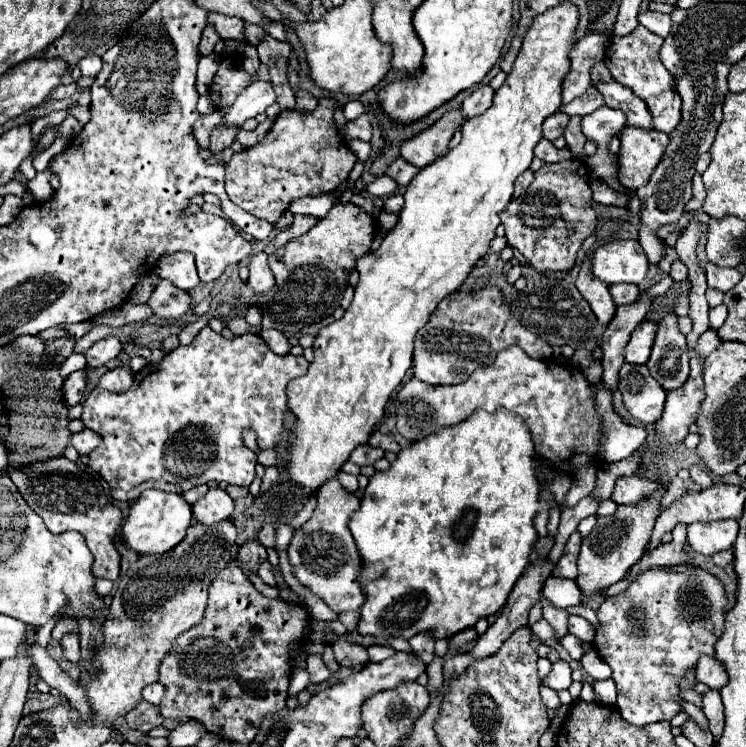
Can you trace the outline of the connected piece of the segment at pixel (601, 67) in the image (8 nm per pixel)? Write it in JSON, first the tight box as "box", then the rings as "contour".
{"box":[591,64,613,84],"contour":[[[597,64],[597,66],[593,68],[593,72],[591,72],[591,80],[593,80],[593,84],[599,84],[599,82],[611,82],[613,76],[609,74],[609,70],[607,70],[605,64]]]}

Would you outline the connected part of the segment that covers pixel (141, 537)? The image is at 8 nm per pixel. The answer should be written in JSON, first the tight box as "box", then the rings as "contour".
{"box":[121,490,193,554],"contour":[[[145,490],[137,502],[131,504],[129,518],[121,528],[121,538],[127,546],[139,554],[163,554],[175,548],[187,534],[193,524],[191,504],[183,498],[183,494],[163,492],[163,490]]]}

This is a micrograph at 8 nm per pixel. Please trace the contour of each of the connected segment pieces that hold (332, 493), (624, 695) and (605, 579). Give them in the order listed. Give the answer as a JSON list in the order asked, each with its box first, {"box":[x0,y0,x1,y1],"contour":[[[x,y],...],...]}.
[{"box":[287,478,365,612],"contour":[[[331,478],[319,488],[313,516],[303,524],[303,528],[295,530],[287,550],[293,576],[335,612],[359,612],[365,604],[365,594],[357,580],[361,574],[361,556],[349,530],[349,520],[357,508],[359,498]]]},{"box":[595,566,725,726],"contour":[[[695,566],[653,568],[635,578],[625,592],[607,598],[597,610],[597,618],[601,626],[597,628],[595,650],[613,670],[611,678],[617,684],[617,710],[629,724],[645,726],[671,720],[681,710],[677,704],[679,680],[689,668],[695,668],[701,654],[715,656],[715,642],[723,632],[725,590],[715,576]]]},{"box":[577,490,665,596],"contour":[[[665,490],[657,492],[657,496],[651,496],[649,500],[641,502],[639,506],[619,506],[615,516],[611,518],[599,518],[597,526],[591,530],[589,536],[583,538],[581,552],[579,552],[579,576],[577,584],[585,596],[597,596],[611,584],[619,582],[631,566],[643,556],[645,546],[649,542],[655,518],[659,514],[659,500],[665,494]]]}]

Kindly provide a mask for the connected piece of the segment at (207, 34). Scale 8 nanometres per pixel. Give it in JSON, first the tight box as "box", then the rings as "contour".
{"box":[199,26,221,56],"contour":[[[207,26],[205,30],[203,30],[203,38],[201,38],[201,44],[199,44],[199,52],[205,56],[205,54],[209,54],[209,52],[213,52],[213,46],[219,42],[221,38],[219,38],[219,34],[217,34],[217,30],[213,28],[213,26]]]}

